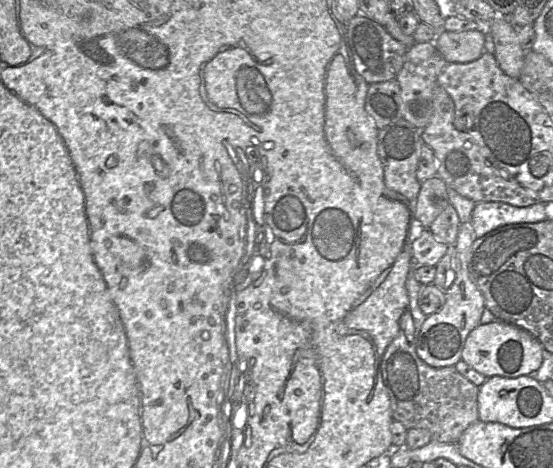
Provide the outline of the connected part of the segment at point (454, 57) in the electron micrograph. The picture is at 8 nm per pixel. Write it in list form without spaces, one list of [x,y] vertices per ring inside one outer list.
[[[479,30],[442,31],[435,46],[446,63],[468,63],[478,59],[484,50],[485,34]]]

